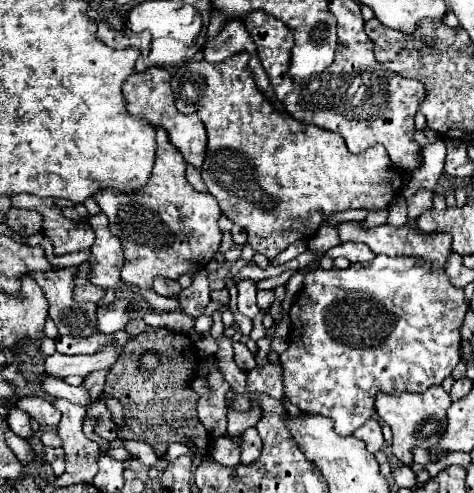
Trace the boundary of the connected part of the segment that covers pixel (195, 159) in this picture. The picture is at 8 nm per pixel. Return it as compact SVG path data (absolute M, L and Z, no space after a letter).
M148 68L144 72L134 72L122 84L122 94L126 98L126 110L134 118L142 118L154 128L164 128L168 132L170 142L182 152L186 164L194 166L196 170L204 164L206 152L206 128L198 120L198 116L184 116L174 106L174 94L170 88L170 74L164 68Z

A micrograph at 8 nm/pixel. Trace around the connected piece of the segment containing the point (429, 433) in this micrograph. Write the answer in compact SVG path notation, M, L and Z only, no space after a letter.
M432 386L424 394L404 392L400 396L392 396L382 392L376 396L376 414L392 428L392 434L394 434L392 454L394 458L398 458L400 464L404 466L412 464L414 448L420 446L424 450L432 450L440 442L440 436L444 434L444 424L446 424L446 410L450 404L452 400L442 386Z

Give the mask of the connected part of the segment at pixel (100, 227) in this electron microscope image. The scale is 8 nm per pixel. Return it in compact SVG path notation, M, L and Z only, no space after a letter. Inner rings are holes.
M96 214L90 218L90 226L96 226L96 240L90 248L90 282L104 290L114 290L120 282L120 270L124 264L122 244L108 230L108 218Z

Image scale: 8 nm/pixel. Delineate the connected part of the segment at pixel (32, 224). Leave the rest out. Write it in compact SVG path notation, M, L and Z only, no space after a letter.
M18 208L6 210L6 224L18 238L28 238L42 230L40 212L34 210L18 210Z

